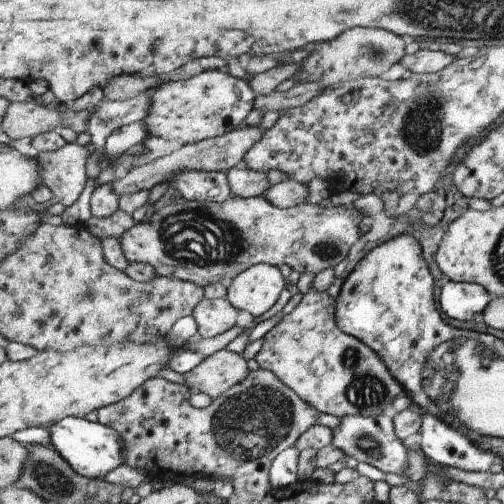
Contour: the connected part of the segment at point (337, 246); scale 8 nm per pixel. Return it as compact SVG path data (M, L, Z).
M233 195L232 198L229 198L223 203L189 201L187 199L164 206L164 208L156 211L148 222L139 222L134 228L130 228L130 230L124 234L122 242L124 252L127 254L128 260L130 260L131 263L152 264L162 276L172 276L174 278L180 278L180 280L190 280L190 282L196 282L196 284L200 284L200 286L207 287L210 286L210 284L218 284L218 282L231 283L236 277L239 277L240 274L246 272L248 268L262 263L270 263L274 264L274 266L284 266L284 264L288 264L293 270L299 271L302 274L306 274L306 272L318 274L318 272L324 270L324 268L334 268L338 266L342 260L346 259L347 251L349 251L350 248L356 244L359 237L362 236L362 232L358 230L358 222L360 222L363 217L363 214L352 206L335 206L332 204L331 206L322 208L322 206L318 205L303 204L296 207L284 208L272 204L270 199L265 196L244 198Z

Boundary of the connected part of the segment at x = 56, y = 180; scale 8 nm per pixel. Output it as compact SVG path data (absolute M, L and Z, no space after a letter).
M75 143L58 152L34 151L33 157L42 166L42 178L66 207L78 202L88 186L86 162L91 154L87 145Z

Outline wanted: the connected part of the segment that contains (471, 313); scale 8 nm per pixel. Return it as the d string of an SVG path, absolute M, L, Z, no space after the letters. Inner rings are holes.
M444 278L440 292L440 308L450 318L472 320L492 300L492 294L478 283L454 282Z

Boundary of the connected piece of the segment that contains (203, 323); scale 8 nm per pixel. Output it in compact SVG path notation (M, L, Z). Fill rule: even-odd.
M227 298L208 299L195 310L199 333L204 338L216 338L226 334L238 324L239 309Z

